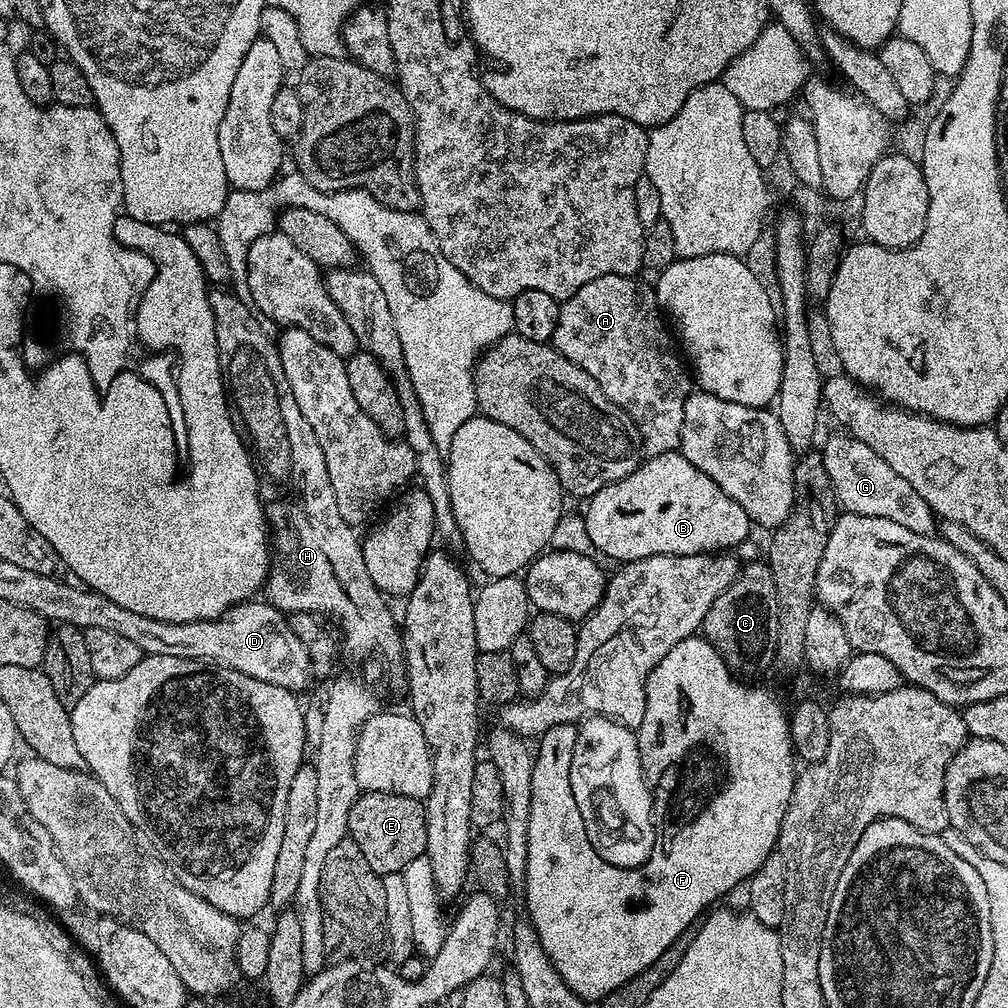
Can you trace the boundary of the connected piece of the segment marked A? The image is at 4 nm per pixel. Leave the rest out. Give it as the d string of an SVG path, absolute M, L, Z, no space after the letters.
M603 276L594 278L594 282L586 282L582 290L561 303L558 326L550 341L553 348L570 358L574 366L582 366L582 370L586 370L586 374L590 374L590 378L602 386L602 394L606 394L610 402L627 412L628 417L636 423L643 455L648 458L679 449L682 410L686 406L689 392L694 388L685 365L682 360L680 365L680 360L672 349L672 340L668 337L664 324L666 325L666 320L660 303L656 301L655 291L649 285L647 288L640 278L631 276Z

